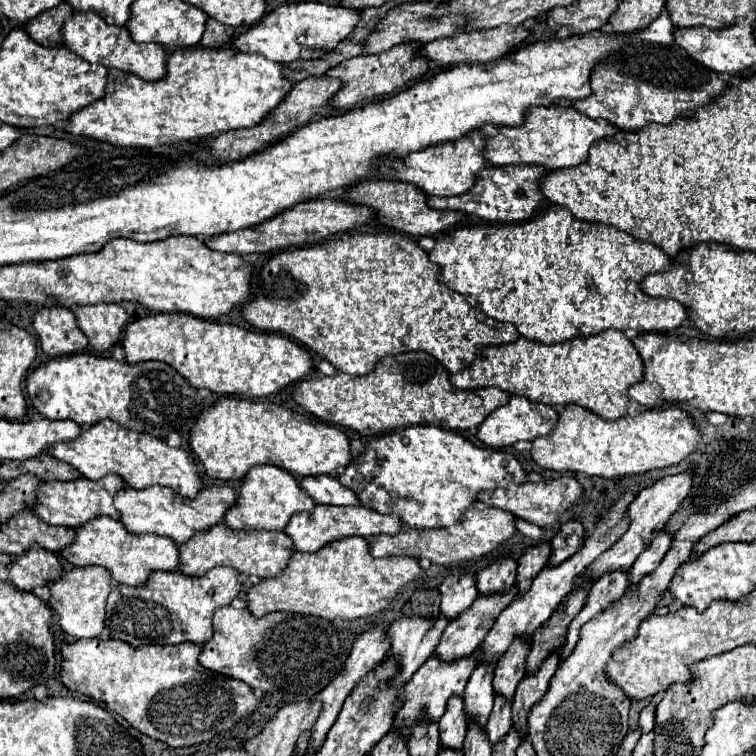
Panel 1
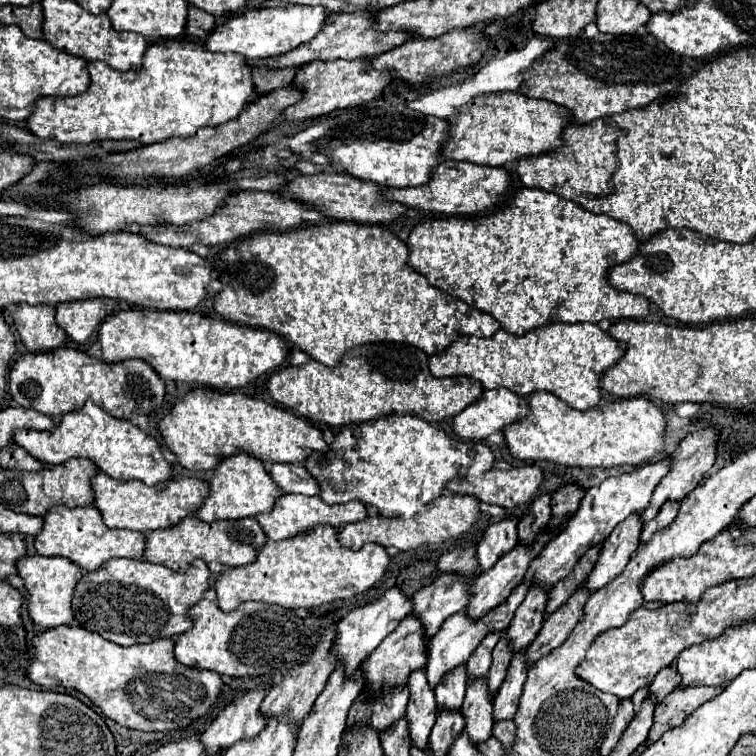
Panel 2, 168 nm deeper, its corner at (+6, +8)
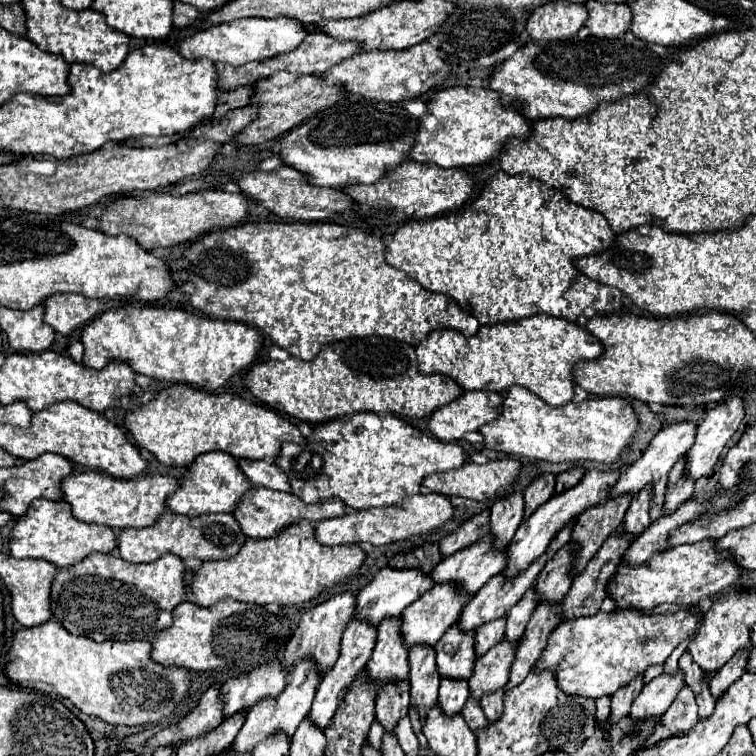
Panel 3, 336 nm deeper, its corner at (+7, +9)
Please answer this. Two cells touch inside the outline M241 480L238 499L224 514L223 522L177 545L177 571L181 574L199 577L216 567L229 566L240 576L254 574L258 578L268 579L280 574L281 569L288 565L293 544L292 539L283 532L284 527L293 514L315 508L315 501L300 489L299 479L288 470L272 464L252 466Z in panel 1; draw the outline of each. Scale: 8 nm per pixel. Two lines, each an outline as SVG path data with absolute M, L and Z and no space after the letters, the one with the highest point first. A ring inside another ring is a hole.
M272 464L252 466L241 480L242 488L237 492L238 499L224 514L223 519L223 523L231 530L283 531L293 514L310 511L317 506L315 501L300 489L299 479L288 470L277 468Z
M223 522L215 524L209 530L196 533L192 538L177 545L178 568L186 576L204 576L206 572L216 567L229 566L239 572L240 576L257 576L268 579L280 574L281 569L288 565L293 554L292 539L283 531L268 531L258 529L231 530Z

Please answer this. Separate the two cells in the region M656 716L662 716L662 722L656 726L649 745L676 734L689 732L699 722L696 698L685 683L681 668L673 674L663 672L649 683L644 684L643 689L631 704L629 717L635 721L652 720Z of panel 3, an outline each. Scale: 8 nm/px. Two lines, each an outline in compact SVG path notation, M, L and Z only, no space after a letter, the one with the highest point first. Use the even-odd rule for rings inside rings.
M681 668L673 674L663 672L649 683L644 684L643 689L631 704L629 717L639 721L664 716L685 684Z
M685 684L677 693L670 709L662 716L662 722L656 726L649 745L676 734L689 732L699 720L695 695Z

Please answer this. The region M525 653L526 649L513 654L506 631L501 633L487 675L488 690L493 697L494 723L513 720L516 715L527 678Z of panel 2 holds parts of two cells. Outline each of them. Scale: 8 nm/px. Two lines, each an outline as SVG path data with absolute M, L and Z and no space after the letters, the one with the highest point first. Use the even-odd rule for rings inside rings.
M506 631L501 633L500 640L492 653L492 663L487 675L487 685L491 696L496 696L500 686L506 680L506 674L513 658Z
M526 649L513 654L506 674L506 680L493 696L493 719L498 721L513 720L516 715L520 695L527 678Z

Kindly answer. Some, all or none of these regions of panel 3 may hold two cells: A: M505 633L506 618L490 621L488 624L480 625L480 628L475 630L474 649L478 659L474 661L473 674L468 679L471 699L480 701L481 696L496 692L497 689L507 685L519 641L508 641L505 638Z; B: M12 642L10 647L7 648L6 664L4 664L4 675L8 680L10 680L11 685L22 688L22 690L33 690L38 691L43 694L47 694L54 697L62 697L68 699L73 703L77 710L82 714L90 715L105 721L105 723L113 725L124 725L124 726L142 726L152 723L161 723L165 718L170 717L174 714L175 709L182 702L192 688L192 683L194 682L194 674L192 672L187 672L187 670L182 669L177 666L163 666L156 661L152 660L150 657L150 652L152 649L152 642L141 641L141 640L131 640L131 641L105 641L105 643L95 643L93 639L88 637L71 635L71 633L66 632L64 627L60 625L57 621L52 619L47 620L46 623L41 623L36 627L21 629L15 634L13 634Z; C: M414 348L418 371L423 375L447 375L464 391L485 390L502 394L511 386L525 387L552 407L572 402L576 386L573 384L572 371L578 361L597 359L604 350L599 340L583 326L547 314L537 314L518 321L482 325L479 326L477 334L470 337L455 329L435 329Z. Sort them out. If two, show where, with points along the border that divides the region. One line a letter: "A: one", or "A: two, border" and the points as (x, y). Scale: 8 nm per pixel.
A: two, border (504, 638), (499, 640), (487, 652), (478, 656)
B: one
C: one

